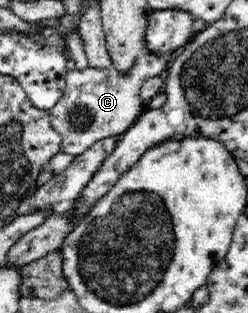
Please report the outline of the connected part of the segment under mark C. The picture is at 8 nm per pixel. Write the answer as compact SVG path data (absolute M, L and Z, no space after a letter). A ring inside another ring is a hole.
M146 50L135 60L127 73L114 67L86 67L68 71L62 98L49 110L52 129L62 137L60 153L73 157L83 154L99 140L126 133L142 115L143 100L140 88L146 79L164 75L169 54L152 54Z

